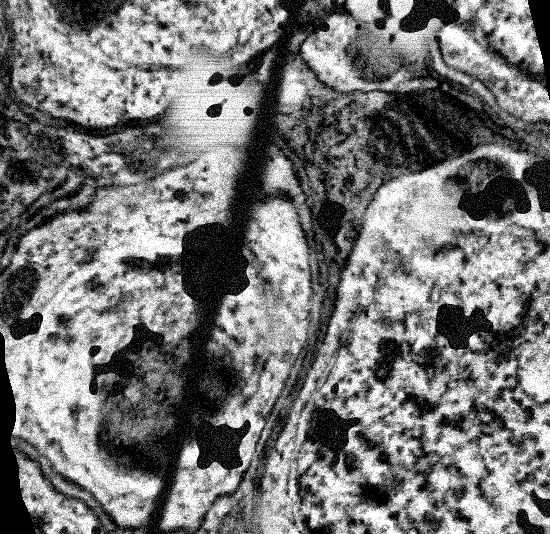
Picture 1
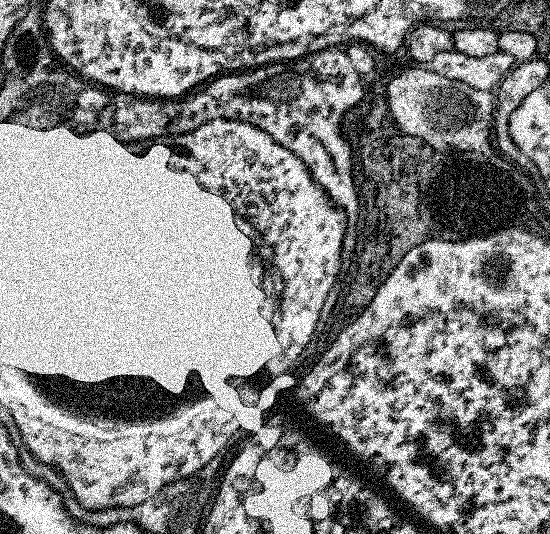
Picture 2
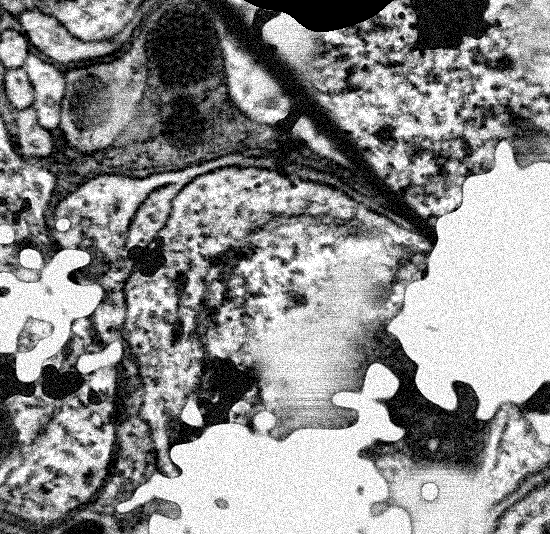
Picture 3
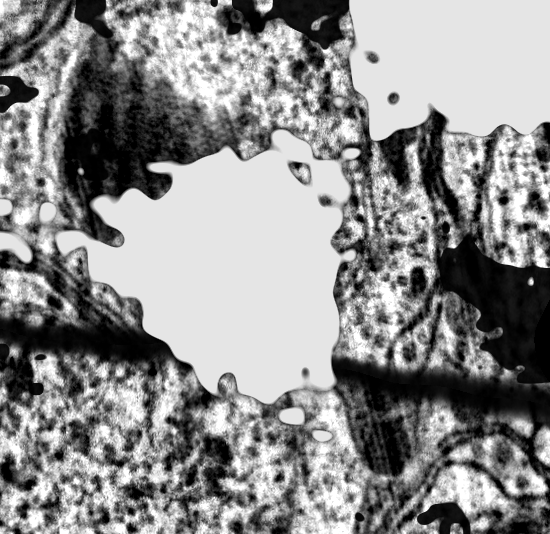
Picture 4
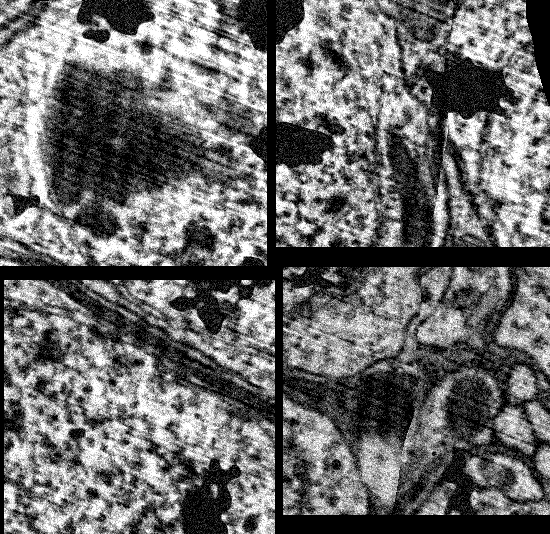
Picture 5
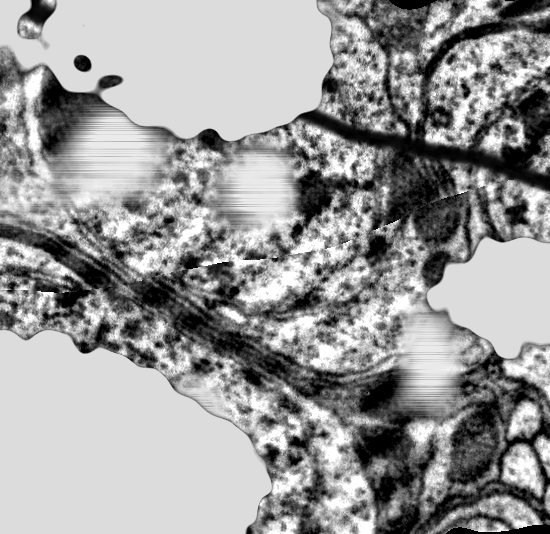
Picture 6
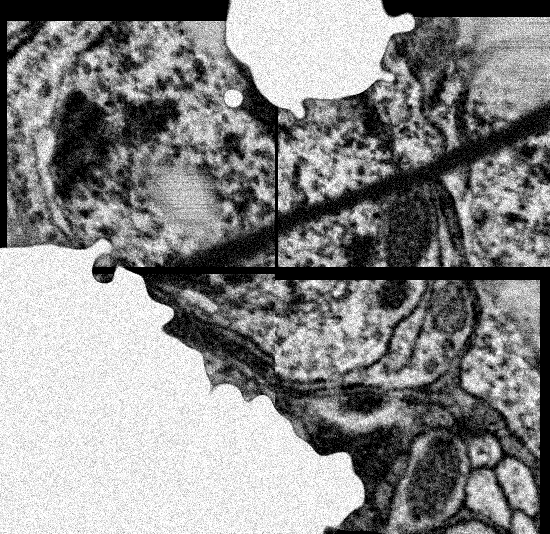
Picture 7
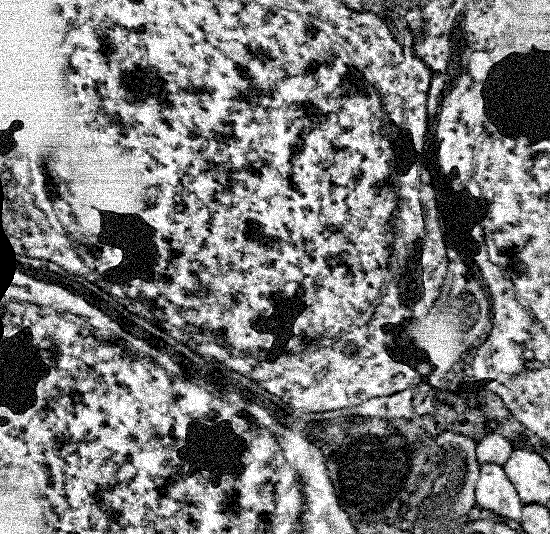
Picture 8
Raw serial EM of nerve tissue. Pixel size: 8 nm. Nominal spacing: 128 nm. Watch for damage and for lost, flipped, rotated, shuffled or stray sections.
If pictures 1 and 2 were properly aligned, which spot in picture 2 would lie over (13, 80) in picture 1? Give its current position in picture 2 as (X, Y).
(54, 17)

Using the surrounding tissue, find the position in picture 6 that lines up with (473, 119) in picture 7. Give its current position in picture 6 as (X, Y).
(439, 99)

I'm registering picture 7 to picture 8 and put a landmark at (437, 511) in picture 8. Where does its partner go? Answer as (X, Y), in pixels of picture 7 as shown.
(419, 493)

